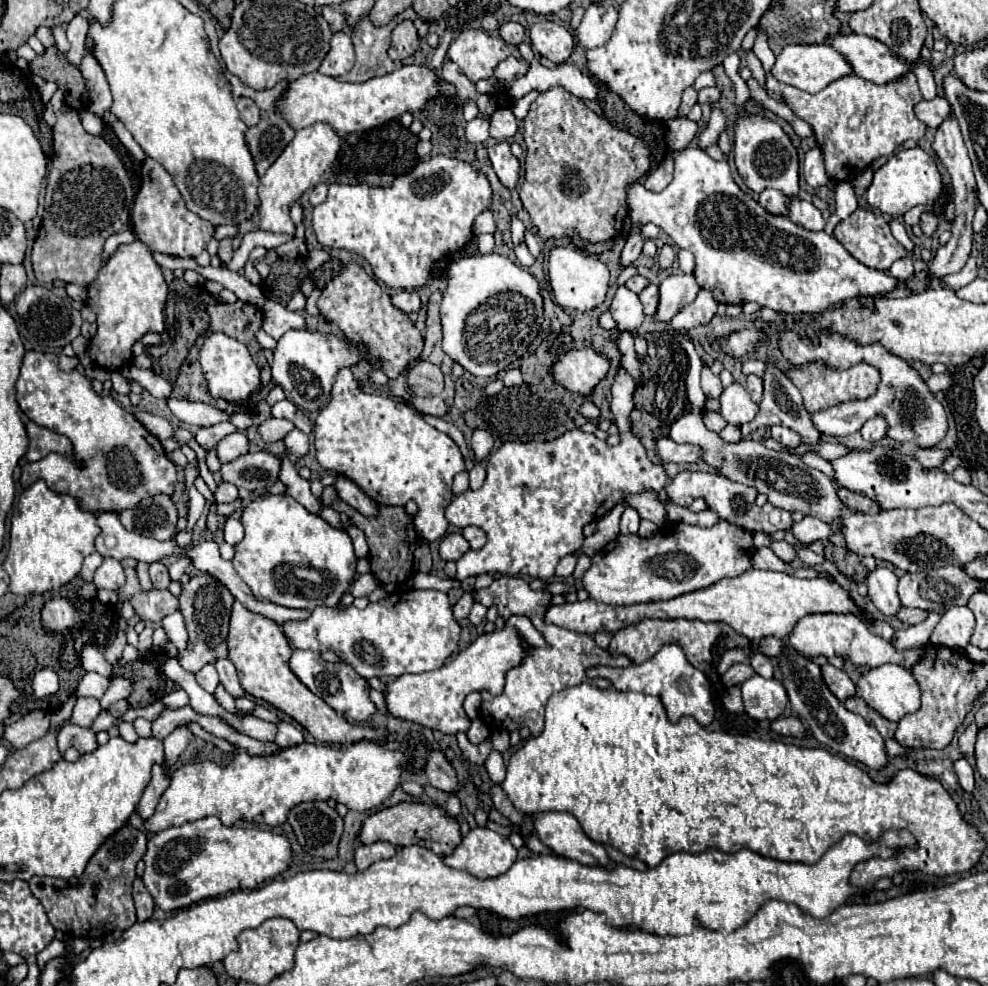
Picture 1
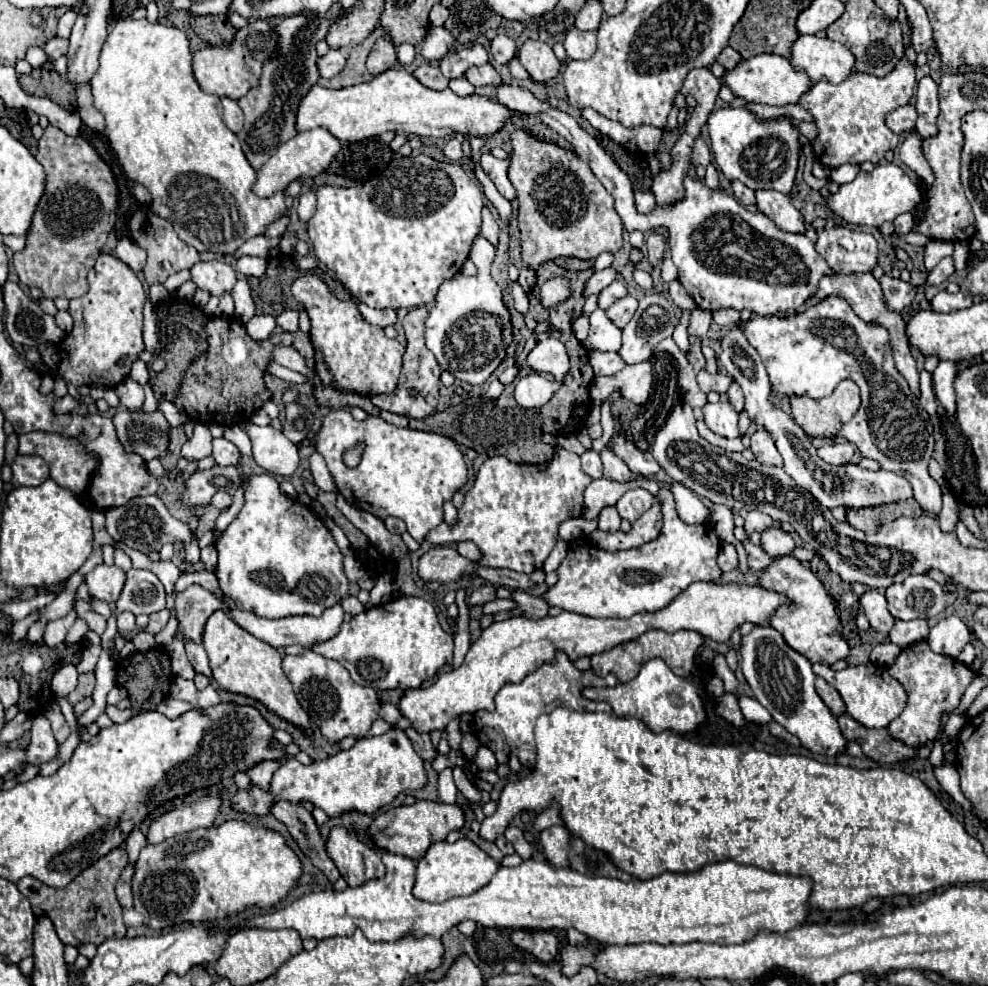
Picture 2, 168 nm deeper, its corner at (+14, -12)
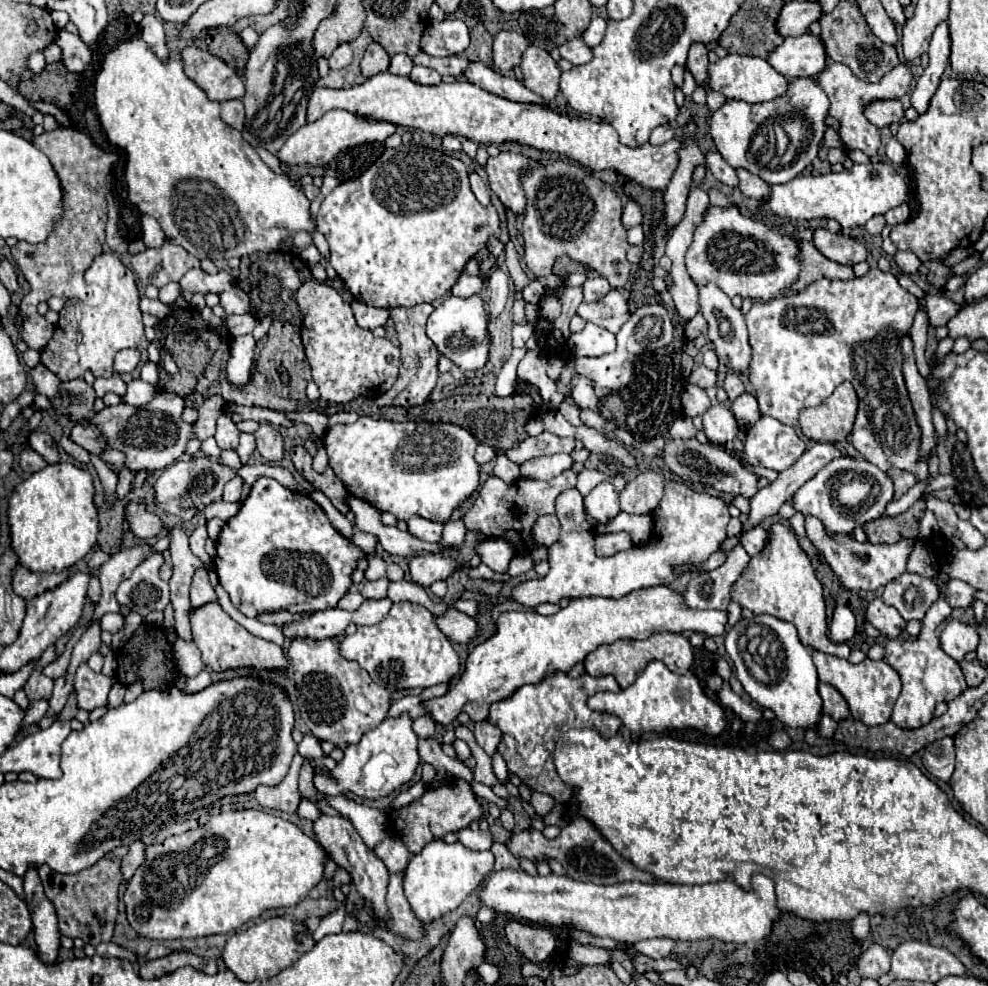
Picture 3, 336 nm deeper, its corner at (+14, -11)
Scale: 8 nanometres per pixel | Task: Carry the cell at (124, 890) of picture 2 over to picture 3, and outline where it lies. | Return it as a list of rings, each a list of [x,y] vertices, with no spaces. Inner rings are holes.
[[[135,841],[133,845],[129,845],[129,853],[123,857],[121,871],[123,871],[125,881],[131,879],[131,875],[135,873],[135,869],[137,869],[143,861],[145,861],[145,843],[143,843],[143,841]]]

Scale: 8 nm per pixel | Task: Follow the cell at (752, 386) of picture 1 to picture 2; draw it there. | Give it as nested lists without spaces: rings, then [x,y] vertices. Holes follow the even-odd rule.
[[[733,382],[731,388],[727,390],[727,398],[737,412],[743,412],[743,392],[741,392],[741,386],[737,386],[737,382]]]

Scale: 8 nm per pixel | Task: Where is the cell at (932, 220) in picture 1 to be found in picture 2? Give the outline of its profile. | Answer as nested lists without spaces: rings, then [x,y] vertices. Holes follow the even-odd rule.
[[[901,214],[901,216],[897,216],[895,220],[893,220],[893,224],[895,224],[895,232],[897,234],[909,234],[909,232],[913,232],[913,216],[911,214]]]

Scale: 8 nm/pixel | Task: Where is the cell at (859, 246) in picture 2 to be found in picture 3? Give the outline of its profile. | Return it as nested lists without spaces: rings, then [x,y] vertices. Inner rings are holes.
[[[819,227],[813,233],[813,245],[831,261],[841,265],[855,265],[867,259],[867,249],[863,243],[855,239],[845,239],[841,235],[833,235],[827,229]]]

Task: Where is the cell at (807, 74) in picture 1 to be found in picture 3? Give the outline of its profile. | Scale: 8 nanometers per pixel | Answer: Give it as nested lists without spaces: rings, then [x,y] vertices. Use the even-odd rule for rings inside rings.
[[[725,55],[715,63],[709,63],[709,91],[719,91],[727,99],[741,99],[747,103],[763,103],[779,97],[787,91],[787,79],[777,73],[765,59],[747,57],[747,55]]]

